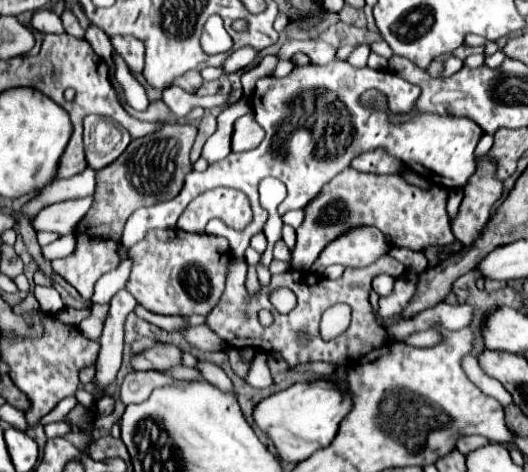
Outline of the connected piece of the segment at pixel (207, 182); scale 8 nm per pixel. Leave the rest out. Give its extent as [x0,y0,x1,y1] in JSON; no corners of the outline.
[121,61,483,259]

